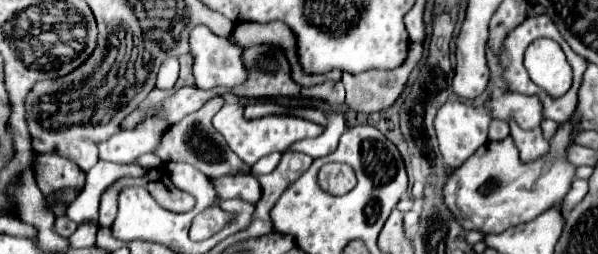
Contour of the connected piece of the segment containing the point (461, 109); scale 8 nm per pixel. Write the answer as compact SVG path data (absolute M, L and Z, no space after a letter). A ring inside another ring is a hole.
M459 100L445 102L435 116L435 132L439 150L451 168L465 162L479 146L487 142L487 126L491 118L485 110L467 106Z

